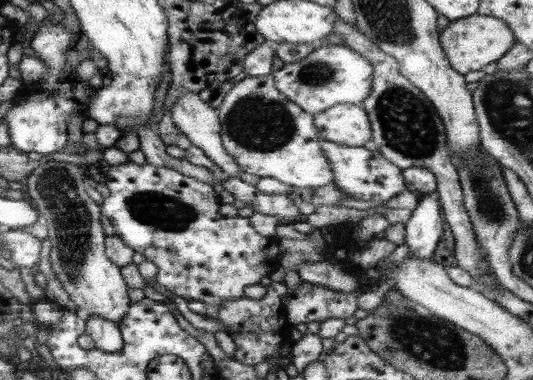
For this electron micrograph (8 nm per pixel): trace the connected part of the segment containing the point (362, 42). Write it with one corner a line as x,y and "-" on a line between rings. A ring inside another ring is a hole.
336,17
335,33
344,37
344,45
368,58
375,67
372,94
365,99
362,105
370,116
373,129
372,140
380,146
380,153
401,170
423,167
429,169
436,176
436,192
439,194
441,211
450,224
456,240
458,266
468,271
477,289
481,289
476,266
482,258
480,255
482,250
478,249
478,241
473,230
471,217
468,216
466,205
463,203
463,188
459,182
459,170
449,151
443,120
440,119
435,106
424,95
424,92
420,91
420,88
402,74
402,65
395,56
388,55
379,47
379,44
368,39
356,25
346,24
340,17

